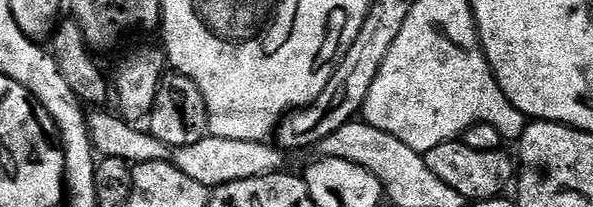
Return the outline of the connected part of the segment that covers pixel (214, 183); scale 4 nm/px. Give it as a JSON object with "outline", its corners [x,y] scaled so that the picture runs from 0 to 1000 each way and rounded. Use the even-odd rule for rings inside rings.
{"outline":[[[159,531],[148,551],[155,705],[164,749],[189,768],[212,773],[218,797],[288,778],[324,870],[352,918],[395,870],[425,865],[428,850],[470,836],[481,816],[481,739],[452,686],[381,676],[356,647],[329,696],[288,710],[251,647],[245,623],[226,618],[214,575],[185,556],[179,531]]]}

